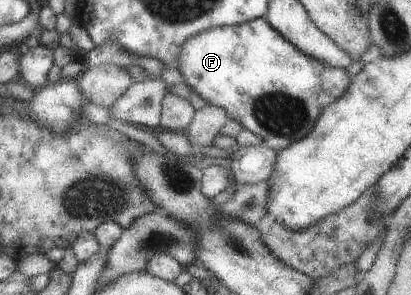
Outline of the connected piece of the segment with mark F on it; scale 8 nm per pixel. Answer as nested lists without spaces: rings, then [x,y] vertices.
[[[261,17],[190,36],[178,50],[176,66],[191,91],[207,104],[222,108],[229,120],[277,151],[302,140],[318,114],[338,100],[351,83],[344,68],[306,56]]]

